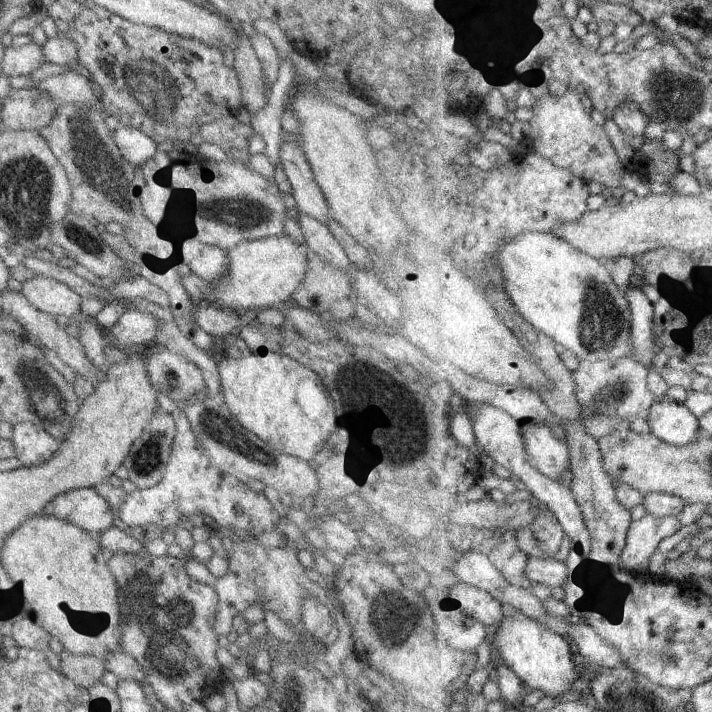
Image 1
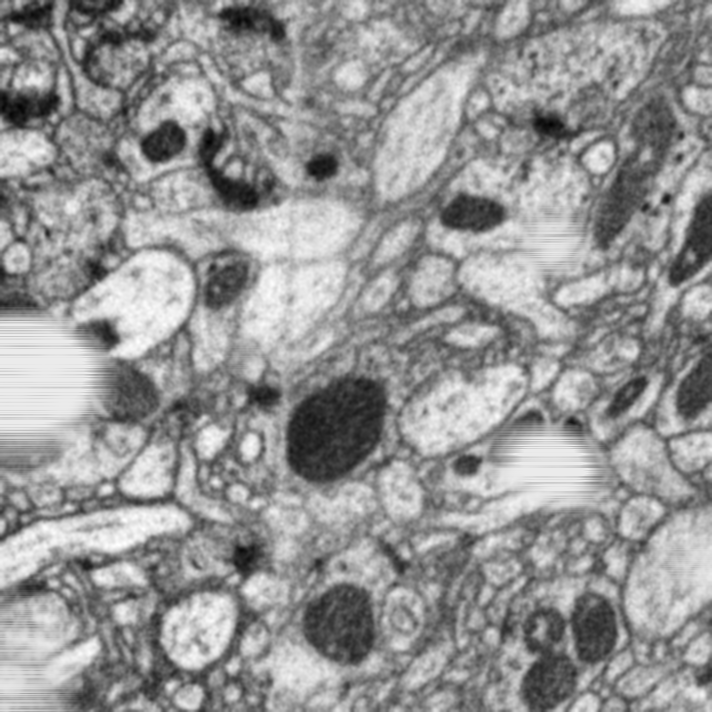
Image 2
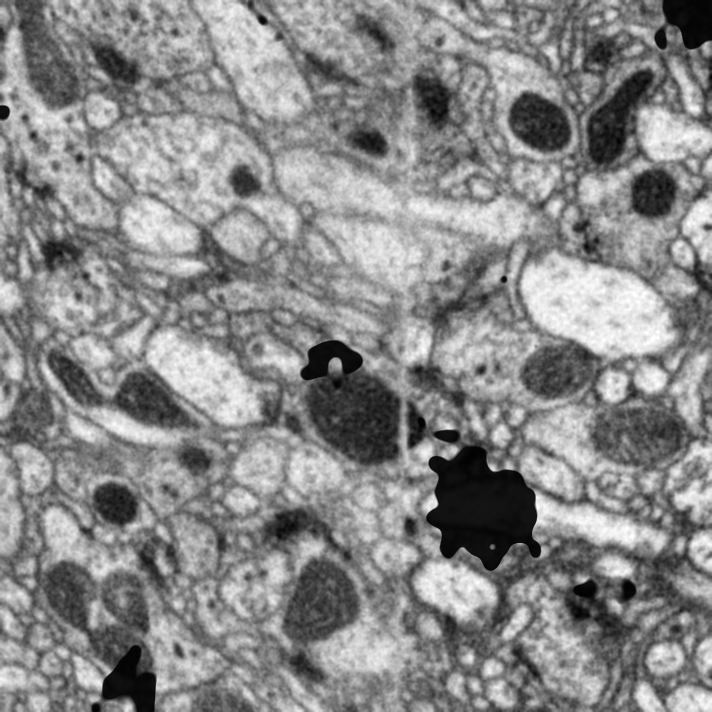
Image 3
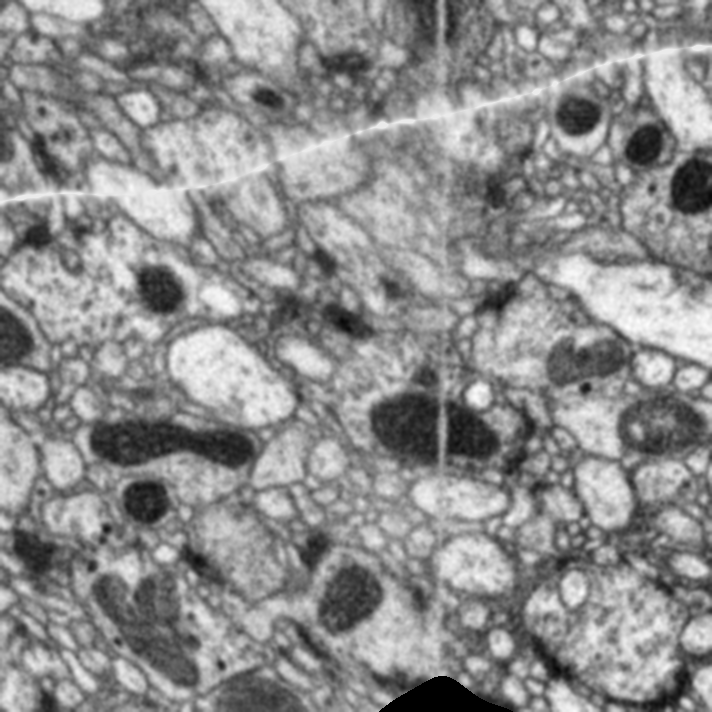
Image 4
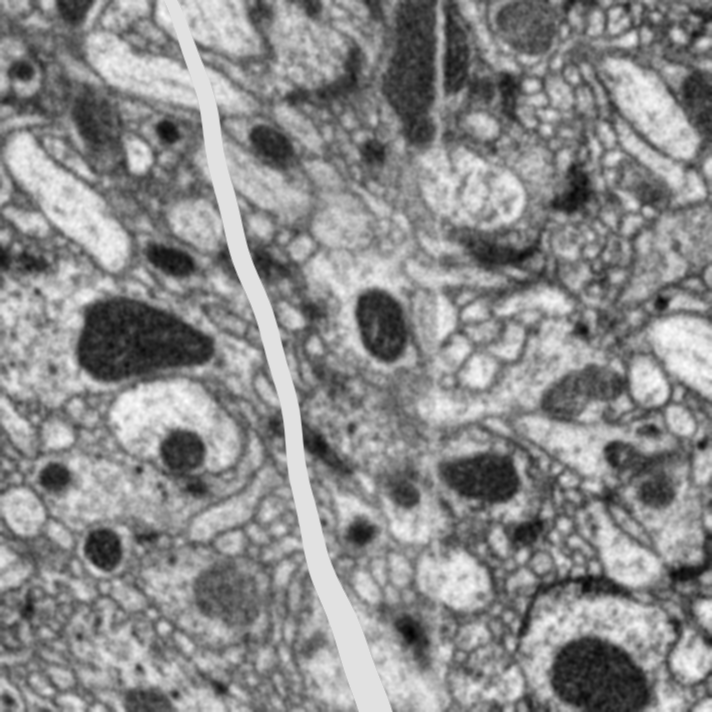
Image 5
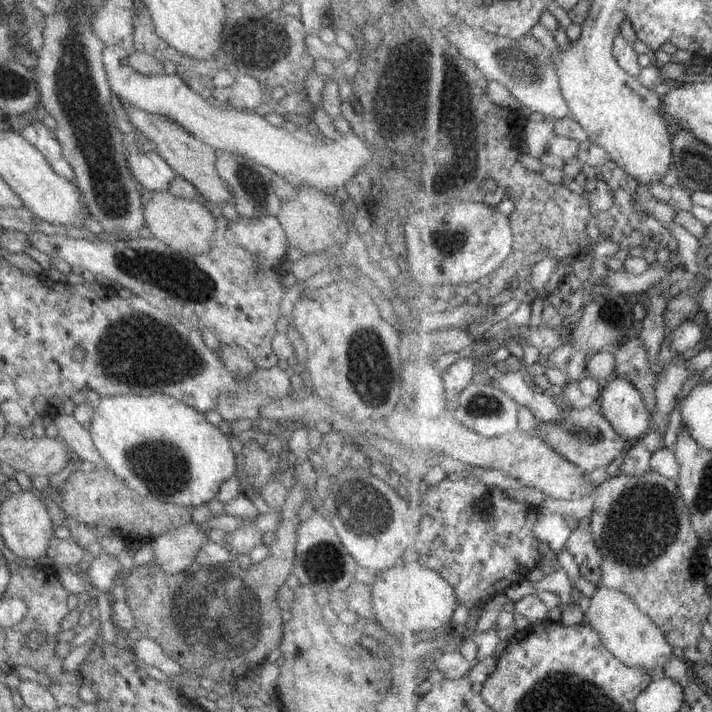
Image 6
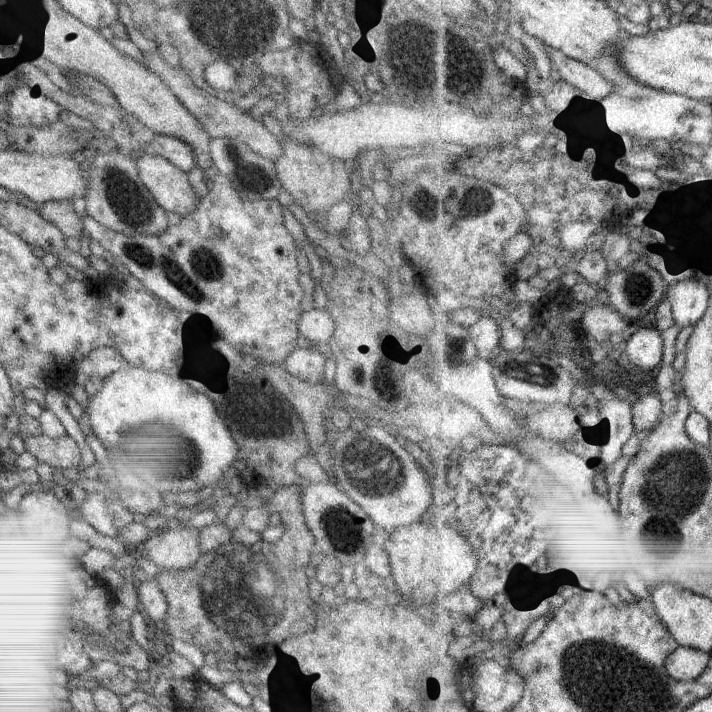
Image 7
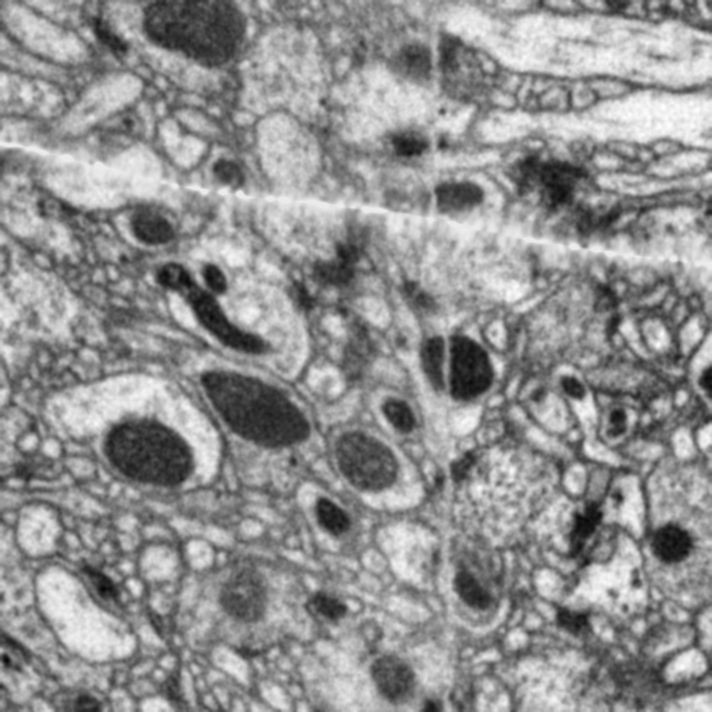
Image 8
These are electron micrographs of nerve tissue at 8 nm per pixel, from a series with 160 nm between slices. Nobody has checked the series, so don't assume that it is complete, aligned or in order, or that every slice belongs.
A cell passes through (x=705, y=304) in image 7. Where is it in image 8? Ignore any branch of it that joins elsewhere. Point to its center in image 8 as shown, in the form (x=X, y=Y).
(x=691, y=334)

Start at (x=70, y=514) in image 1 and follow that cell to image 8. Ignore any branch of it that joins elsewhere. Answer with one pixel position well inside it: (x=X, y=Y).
(x=39, y=533)

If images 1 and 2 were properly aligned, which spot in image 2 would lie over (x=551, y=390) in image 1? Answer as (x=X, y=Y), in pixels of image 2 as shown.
(x=173, y=386)

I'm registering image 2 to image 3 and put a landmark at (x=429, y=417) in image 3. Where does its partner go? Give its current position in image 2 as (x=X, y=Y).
(x=256, y=440)

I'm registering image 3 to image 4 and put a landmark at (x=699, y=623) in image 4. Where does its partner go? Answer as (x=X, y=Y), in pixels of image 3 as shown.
(x=658, y=633)

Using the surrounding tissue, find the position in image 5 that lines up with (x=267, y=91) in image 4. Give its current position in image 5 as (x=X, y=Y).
(x=266, y=124)

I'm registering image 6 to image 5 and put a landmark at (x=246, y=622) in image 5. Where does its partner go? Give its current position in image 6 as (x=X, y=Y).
(x=240, y=640)

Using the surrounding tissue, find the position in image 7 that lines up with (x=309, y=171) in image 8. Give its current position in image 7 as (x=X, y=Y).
(x=316, y=172)

